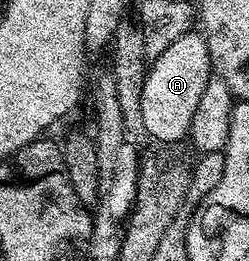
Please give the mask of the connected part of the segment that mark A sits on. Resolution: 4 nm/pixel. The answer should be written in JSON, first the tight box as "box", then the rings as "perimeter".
{"box":[142,30,213,144],"perimeter":[[[197,30],[185,32],[172,44],[163,50],[162,54],[152,59],[148,70],[145,73],[142,97],[142,117],[145,134],[149,134],[153,139],[159,141],[159,144],[177,144],[188,135],[191,120],[195,116],[196,107],[199,106],[199,100],[206,90],[207,82],[212,79],[213,71],[210,62],[210,52],[207,50],[204,35]]]}

